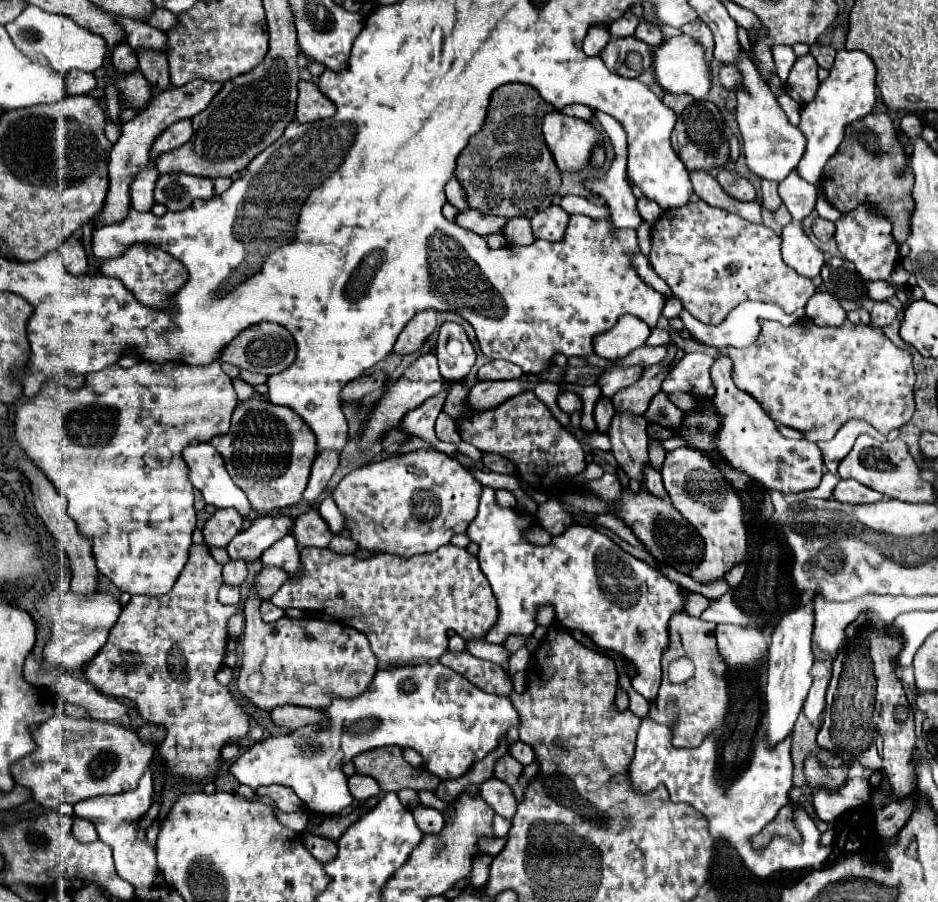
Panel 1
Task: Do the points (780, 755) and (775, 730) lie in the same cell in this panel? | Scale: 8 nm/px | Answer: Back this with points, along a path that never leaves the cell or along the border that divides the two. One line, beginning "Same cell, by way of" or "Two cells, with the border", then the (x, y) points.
Two cells, with the border (763, 733), (766, 735), (767, 743), (770, 743), (771, 747), (774, 747), (776, 744), (781, 743), (782, 740), (785, 740), (791, 733), (793, 733)

